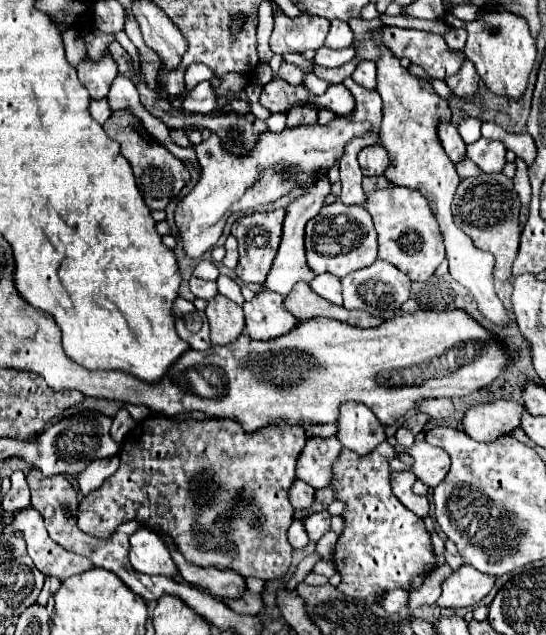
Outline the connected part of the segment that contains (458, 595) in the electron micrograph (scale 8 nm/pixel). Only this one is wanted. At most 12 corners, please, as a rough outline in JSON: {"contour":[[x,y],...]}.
{"contour":[[461,565],[441,583],[439,607],[475,607],[495,577]]}

